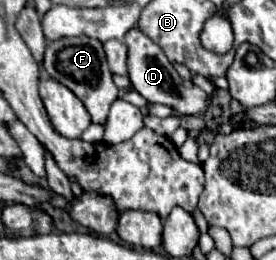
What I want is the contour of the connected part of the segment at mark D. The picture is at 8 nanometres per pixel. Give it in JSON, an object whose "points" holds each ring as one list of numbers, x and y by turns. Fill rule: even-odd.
{"points":[[133,28,125,34,123,38,125,46,127,46,127,70,129,70,129,78,131,78,131,86,151,104,159,102,165,106,171,106,173,110,177,110,179,114,203,114,207,104,209,104,209,96,197,88,193,82,183,80,175,66,167,60,165,52,149,38,145,36,139,28]]}

